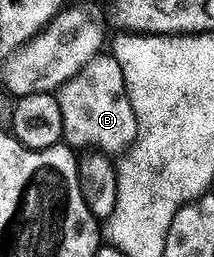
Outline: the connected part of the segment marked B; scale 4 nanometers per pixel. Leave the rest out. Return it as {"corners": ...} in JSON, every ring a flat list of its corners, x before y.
{"corners":[[101,56,90,63,79,74,73,74,58,91,60,107,62,108,62,124,64,125,64,142,76,150,84,152,99,152,101,155,127,155,135,146,140,136,138,116,130,104,130,96,126,88,126,80,122,76,122,68,115,56]]}

